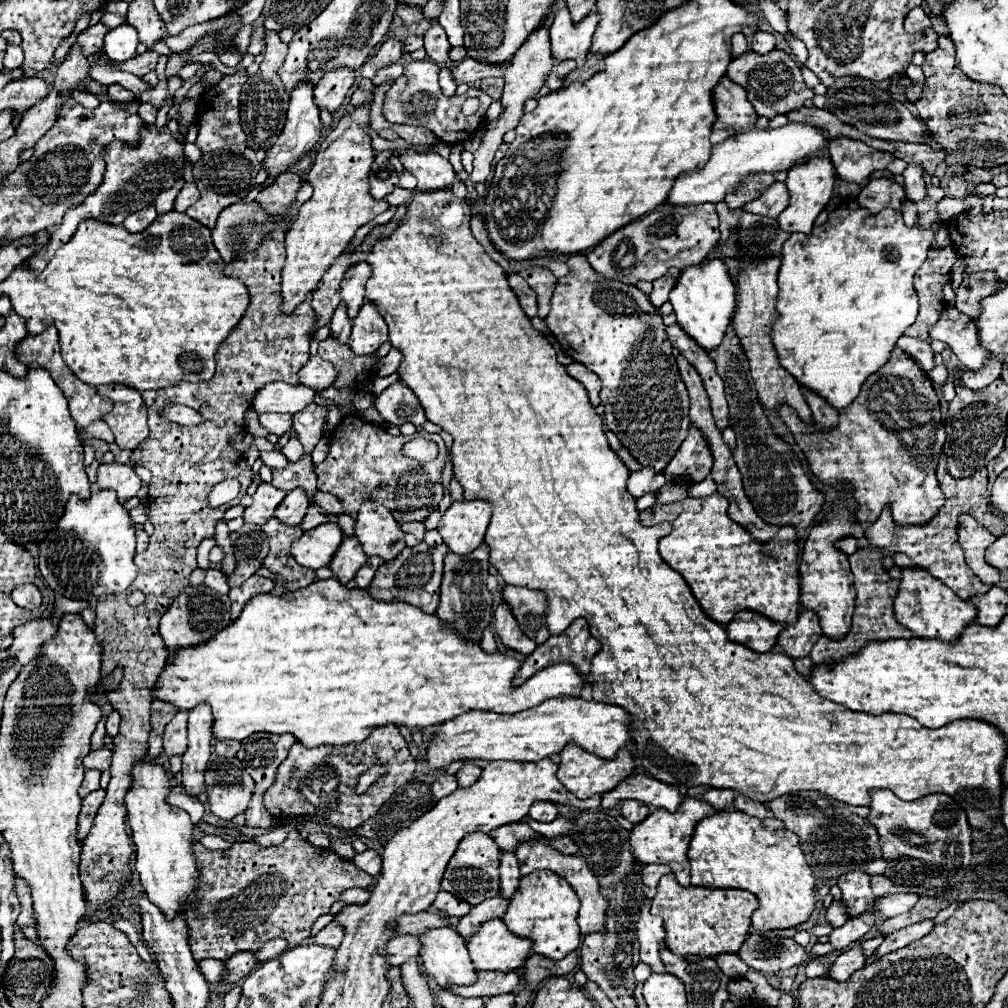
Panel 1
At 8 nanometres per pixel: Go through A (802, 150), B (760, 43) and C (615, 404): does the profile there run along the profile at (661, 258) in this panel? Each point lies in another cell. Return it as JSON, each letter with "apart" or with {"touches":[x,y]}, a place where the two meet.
{"A":{"touches":[689,206]},"B":"apart","C":{"touches":[604,275]}}

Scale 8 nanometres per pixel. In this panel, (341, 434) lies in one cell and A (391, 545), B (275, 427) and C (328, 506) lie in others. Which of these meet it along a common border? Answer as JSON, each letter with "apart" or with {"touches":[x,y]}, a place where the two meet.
{"A":{"touches":[379,503]},"B":"apart","C":{"touches":[333,495]}}

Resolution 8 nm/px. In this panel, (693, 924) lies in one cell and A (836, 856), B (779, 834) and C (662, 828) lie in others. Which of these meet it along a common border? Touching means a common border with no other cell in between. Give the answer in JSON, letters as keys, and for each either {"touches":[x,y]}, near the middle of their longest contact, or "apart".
{"A":"apart","B":{"touches":[733,888]},"C":{"touches":[677,881]}}

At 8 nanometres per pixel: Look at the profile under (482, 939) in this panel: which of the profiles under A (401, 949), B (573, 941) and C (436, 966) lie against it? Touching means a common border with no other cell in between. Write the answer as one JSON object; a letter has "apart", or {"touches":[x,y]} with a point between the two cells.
{"A":"apart","B":{"touches":[517,935]},"C":{"touches":[469,956]}}

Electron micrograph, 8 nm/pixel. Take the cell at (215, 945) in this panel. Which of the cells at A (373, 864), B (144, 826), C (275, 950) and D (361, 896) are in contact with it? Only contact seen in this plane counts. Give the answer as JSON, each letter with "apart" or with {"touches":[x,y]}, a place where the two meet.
{"A":{"touches":[362,870]},"B":{"touches":[197,878]},"C":{"touches":[274,939]},"D":{"touches":[352,887]}}

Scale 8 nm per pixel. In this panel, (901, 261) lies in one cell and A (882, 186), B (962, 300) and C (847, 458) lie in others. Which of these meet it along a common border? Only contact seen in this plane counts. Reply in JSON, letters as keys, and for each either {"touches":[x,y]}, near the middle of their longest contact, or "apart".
{"A":{"touches":[880,211]},"B":"apart","C":{"touches":[867,377]}}

